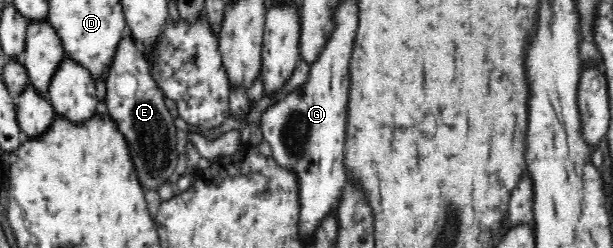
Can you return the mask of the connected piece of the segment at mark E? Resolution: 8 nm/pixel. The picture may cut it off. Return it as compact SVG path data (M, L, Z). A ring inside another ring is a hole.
M125 31L117 45L105 82L107 114L117 123L119 131L129 143L129 153L131 153L137 177L143 185L143 192L149 189L158 190L160 184L169 182L179 162L176 114L165 105L166 96L154 81L150 64L143 53L137 49L129 31Z

